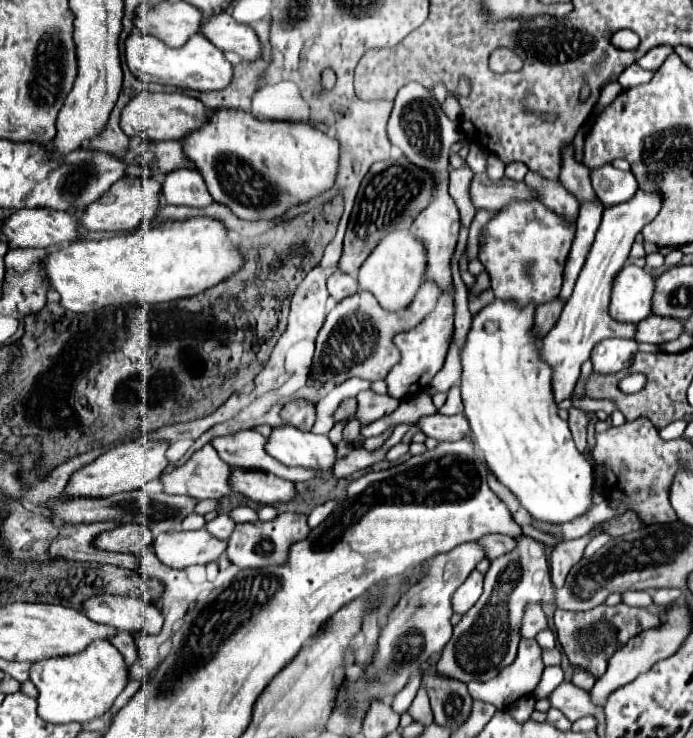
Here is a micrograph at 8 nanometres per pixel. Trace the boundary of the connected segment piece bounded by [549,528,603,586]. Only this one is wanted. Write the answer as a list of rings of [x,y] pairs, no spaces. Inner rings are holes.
[[[593,528],[589,534],[585,534],[577,540],[561,542],[559,546],[553,548],[553,552],[549,556],[549,572],[551,572],[551,580],[555,586],[563,586],[569,570],[581,560],[585,546],[601,532],[603,532],[601,528]]]

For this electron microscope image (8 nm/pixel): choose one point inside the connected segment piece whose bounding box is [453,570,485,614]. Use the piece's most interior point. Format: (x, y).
(468, 594)

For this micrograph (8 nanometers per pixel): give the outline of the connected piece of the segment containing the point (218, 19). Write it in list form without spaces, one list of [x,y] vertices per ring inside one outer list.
[[[217,14],[209,16],[207,22],[203,22],[203,36],[207,36],[219,50],[223,52],[235,52],[243,62],[257,62],[263,54],[261,42],[253,28],[235,22],[229,14]]]

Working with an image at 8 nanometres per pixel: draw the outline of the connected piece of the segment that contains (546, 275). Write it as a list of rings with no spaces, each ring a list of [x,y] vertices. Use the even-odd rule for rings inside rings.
[[[511,200],[503,210],[499,210],[499,212],[483,226],[483,238],[485,238],[485,242],[481,244],[481,250],[479,250],[479,260],[485,262],[485,268],[487,268],[489,276],[491,276],[491,286],[495,288],[495,296],[501,298],[501,300],[513,300],[515,304],[519,304],[519,306],[523,306],[523,308],[525,308],[527,304],[531,304],[531,302],[533,302],[535,306],[541,306],[541,304],[545,304],[545,302],[555,300],[555,298],[559,296],[559,292],[561,292],[563,268],[565,268],[567,256],[569,256],[569,250],[571,250],[571,242],[573,242],[571,230],[573,230],[573,226],[571,226],[569,222],[563,222],[563,218],[559,218],[557,214],[553,214],[551,210],[547,210],[539,200]]]

